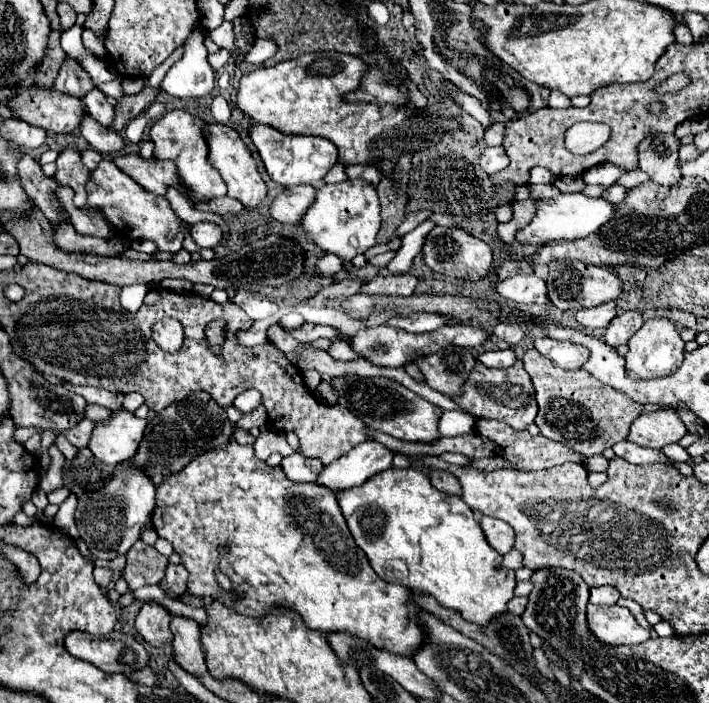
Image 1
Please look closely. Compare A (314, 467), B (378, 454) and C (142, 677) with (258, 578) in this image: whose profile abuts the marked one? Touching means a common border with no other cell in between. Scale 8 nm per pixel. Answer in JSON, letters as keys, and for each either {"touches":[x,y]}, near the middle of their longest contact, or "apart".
{"A":{"touches":[292,480]},"B":{"touches":[325,487]},"C":"apart"}

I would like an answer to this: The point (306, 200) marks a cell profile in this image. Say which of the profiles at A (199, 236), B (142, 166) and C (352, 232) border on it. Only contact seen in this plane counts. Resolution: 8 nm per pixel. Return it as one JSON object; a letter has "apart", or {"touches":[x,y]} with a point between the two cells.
{"A":"apart","B":"apart","C":{"touches":[309,207]}}

